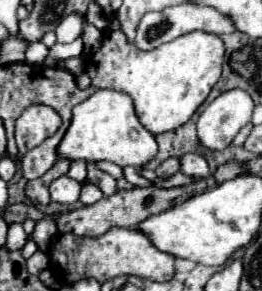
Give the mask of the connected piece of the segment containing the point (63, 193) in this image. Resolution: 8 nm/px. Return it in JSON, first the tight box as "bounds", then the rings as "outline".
{"bounds":[49,175,81,203],"outline":[[[65,175],[65,177],[55,179],[51,183],[49,191],[51,191],[51,201],[57,201],[57,203],[75,203],[75,201],[79,201],[81,183]]]}

